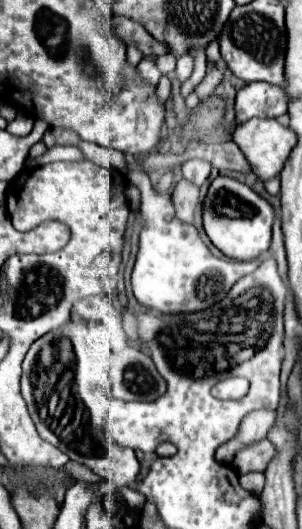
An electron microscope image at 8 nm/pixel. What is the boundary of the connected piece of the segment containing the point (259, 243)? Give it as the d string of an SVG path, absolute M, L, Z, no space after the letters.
M216 176L210 182L206 198L202 202L202 228L210 238L210 242L224 256L244 262L264 256L270 248L272 222L274 222L274 208L246 184L228 176Z

